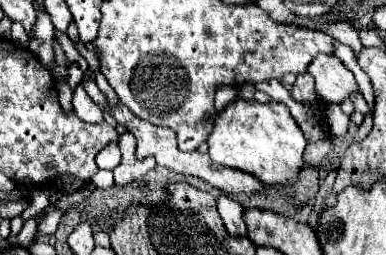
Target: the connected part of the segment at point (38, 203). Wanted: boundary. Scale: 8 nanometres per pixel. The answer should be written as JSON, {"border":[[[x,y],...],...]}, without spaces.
{"border":[[[35,189],[32,193],[32,201],[21,217],[24,221],[39,214],[43,209],[49,205],[49,197],[40,189]]]}

